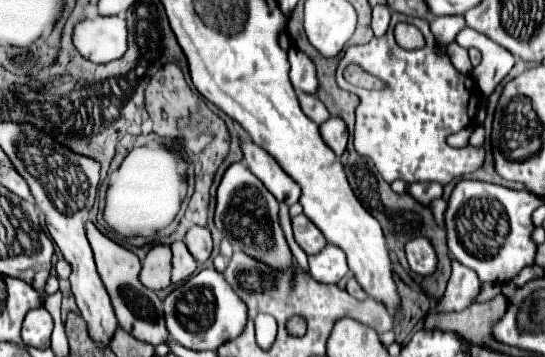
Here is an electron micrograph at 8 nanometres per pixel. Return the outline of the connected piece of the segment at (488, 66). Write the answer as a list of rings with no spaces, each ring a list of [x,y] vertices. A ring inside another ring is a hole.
[[[463,28],[455,42],[463,48],[477,48],[481,52],[481,64],[473,68],[473,80],[485,96],[491,96],[499,82],[511,72],[515,64],[513,54],[471,28]]]

